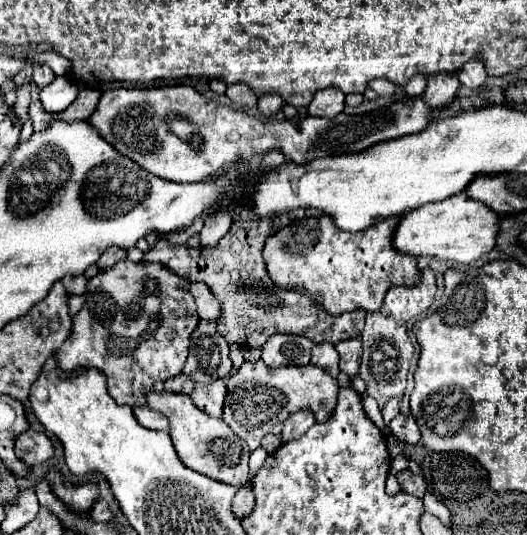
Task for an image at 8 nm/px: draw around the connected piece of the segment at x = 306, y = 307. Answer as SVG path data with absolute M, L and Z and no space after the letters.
M241 210L235 216L229 232L221 238L221 242L215 248L195 250L189 246L171 246L169 242L159 240L157 246L145 254L145 262L159 262L179 276L197 278L205 282L221 302L221 318L217 320L217 332L229 344L235 342L241 348L261 348L273 334L299 334L313 342L329 344L357 338L361 334L365 310L331 316L317 304L313 304L307 296L273 286L273 282L267 276L265 262L261 256L265 238L295 222L297 218L305 216L305 210L293 210L291 214L273 214L269 218L257 220L251 218L251 214L247 214L245 210Z

